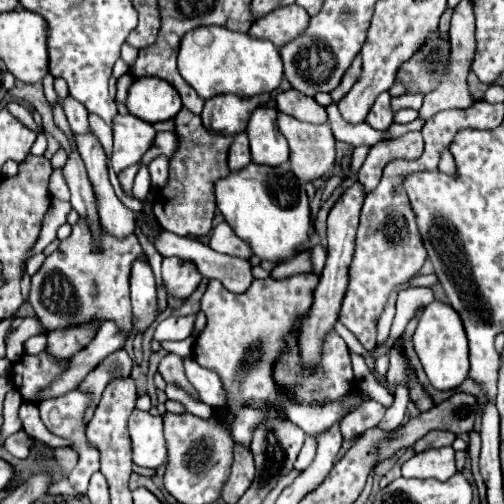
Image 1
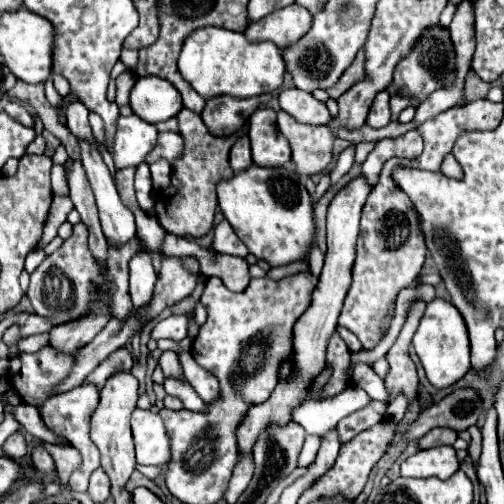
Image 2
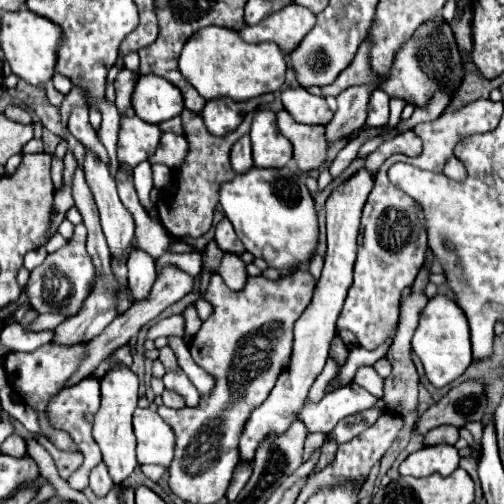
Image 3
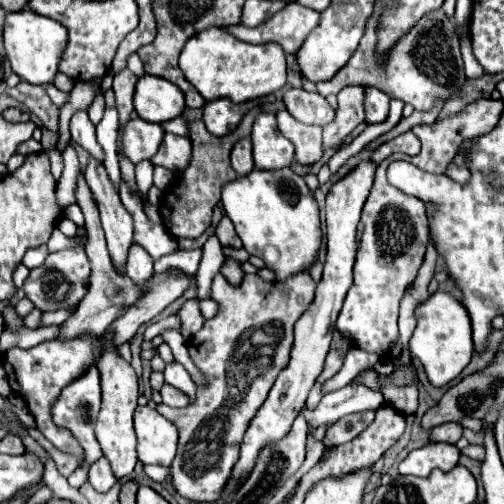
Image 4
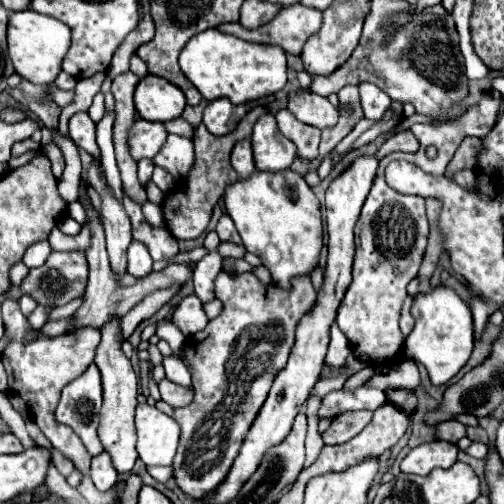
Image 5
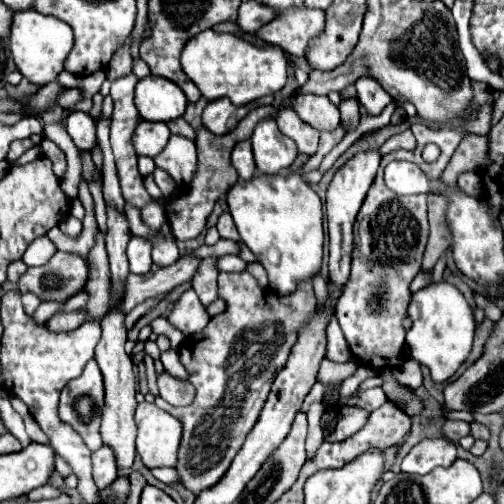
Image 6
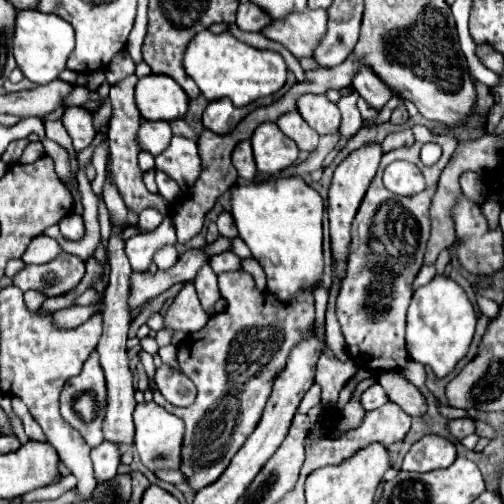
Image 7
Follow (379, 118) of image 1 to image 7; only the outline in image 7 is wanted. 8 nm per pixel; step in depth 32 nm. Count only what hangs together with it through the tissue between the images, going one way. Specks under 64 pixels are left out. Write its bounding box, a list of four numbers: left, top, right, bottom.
[352,66,392,110]

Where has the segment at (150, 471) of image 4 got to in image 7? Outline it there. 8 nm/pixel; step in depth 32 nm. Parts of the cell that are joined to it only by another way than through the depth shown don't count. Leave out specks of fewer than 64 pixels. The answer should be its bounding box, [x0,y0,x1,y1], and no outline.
[154,470,184,484]

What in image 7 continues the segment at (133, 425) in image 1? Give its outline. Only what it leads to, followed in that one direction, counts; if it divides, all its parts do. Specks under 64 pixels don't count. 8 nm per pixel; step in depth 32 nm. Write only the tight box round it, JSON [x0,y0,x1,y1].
[134,402,184,472]

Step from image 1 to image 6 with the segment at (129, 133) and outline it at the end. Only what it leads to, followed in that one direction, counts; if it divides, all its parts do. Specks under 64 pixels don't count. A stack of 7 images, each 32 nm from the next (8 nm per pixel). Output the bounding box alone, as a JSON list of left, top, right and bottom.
[132,120,170,158]

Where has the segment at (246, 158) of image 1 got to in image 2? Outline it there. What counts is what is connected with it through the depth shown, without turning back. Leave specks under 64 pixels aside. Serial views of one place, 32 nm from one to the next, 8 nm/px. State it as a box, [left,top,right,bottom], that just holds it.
[230,134,252,172]

